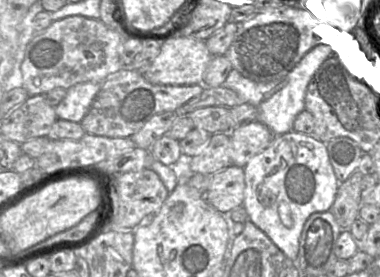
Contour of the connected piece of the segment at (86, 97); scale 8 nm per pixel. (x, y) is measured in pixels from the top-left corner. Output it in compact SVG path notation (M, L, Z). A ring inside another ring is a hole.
M84 82L67 89L66 96L55 107L57 119L80 123L101 87L101 82Z

